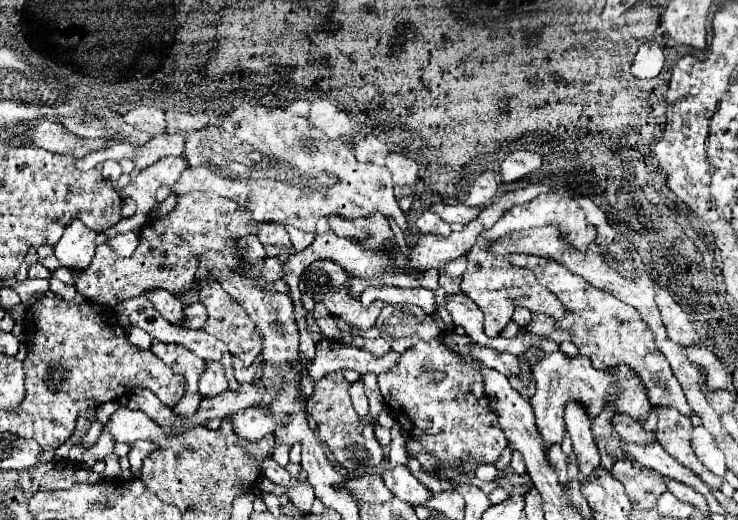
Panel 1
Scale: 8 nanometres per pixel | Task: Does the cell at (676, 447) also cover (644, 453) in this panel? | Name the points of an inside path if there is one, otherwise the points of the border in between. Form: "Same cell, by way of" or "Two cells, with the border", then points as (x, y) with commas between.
Two cells, with the border (655, 441), (658, 441), (662, 448), (682, 466), (693, 470), (700, 478), (703, 478)

